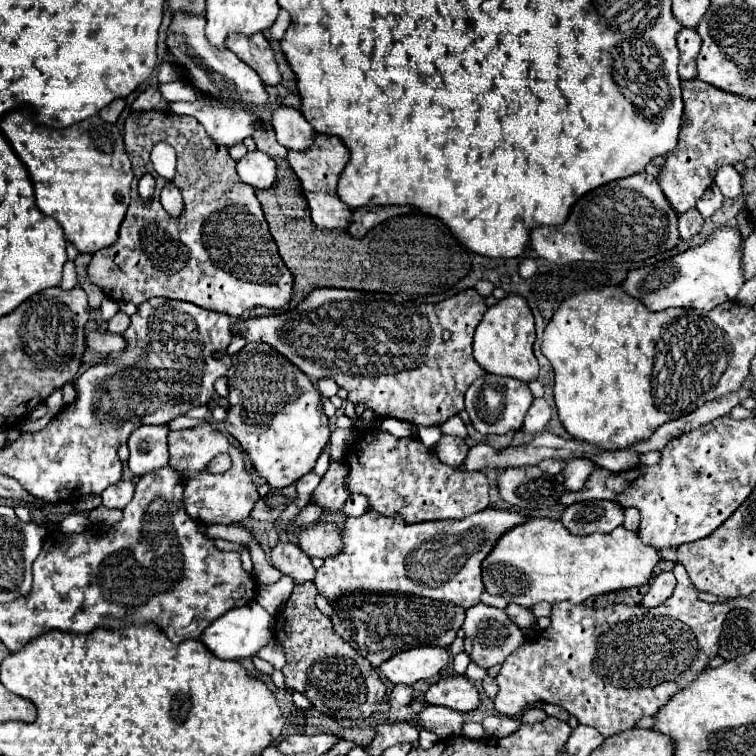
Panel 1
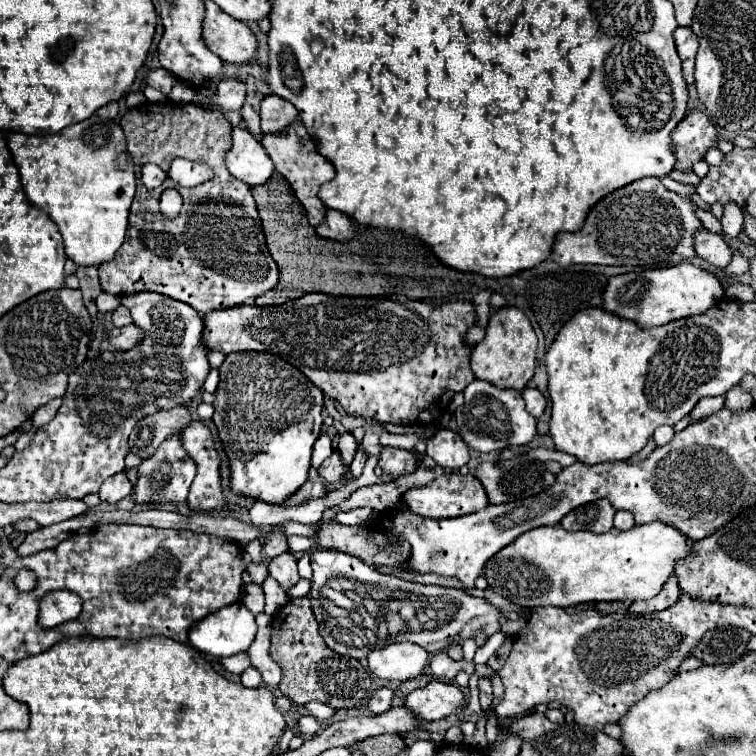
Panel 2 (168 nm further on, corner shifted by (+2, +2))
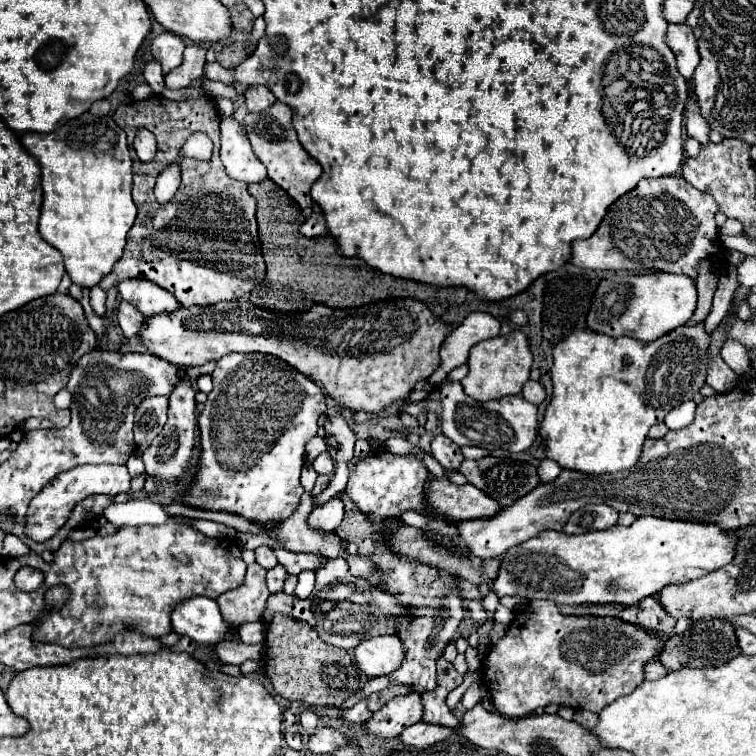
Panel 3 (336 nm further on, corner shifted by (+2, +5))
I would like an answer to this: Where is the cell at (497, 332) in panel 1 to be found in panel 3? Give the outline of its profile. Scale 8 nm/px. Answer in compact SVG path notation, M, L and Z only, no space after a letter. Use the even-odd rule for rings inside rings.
M513 330L509 336L497 336L497 338L479 342L469 352L469 362L467 362L469 374L461 380L463 390L467 392L467 396L479 402L501 400L503 396L521 394L523 384L529 380L531 362L533 362L533 356L529 352L527 336L519 330Z

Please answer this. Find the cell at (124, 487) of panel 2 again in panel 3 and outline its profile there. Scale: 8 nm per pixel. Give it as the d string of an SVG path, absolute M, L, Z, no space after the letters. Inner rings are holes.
M95 464L95 466L77 466L71 468L57 478L53 478L29 504L27 516L25 516L25 534L33 542L47 542L57 534L57 530L69 520L69 512L85 500L91 494L109 494L117 496L121 492L129 490L131 476L127 472L127 466L117 466L117 464Z

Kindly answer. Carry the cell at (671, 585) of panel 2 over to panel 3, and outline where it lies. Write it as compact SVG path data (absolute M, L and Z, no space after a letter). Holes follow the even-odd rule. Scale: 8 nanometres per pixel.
M649 596L647 600L643 600L643 604L637 604L635 608L625 608L623 612L619 612L619 620L639 626L645 632L659 638L667 638L677 622L671 616L667 616L663 608L659 608L657 596Z

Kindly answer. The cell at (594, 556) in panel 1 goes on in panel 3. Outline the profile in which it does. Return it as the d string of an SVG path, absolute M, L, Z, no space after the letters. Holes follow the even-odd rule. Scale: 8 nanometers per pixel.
M655 516L637 518L631 526L615 524L609 530L595 530L585 534L565 534L555 530L545 530L539 536L509 548L501 556L499 576L493 582L493 592L503 596L523 596L527 600L545 598L561 604L623 604L635 606L647 596L659 594L669 584L683 584L705 576L711 570L717 570L729 564L737 550L737 534L723 530L719 524L701 524L687 520L667 520Z

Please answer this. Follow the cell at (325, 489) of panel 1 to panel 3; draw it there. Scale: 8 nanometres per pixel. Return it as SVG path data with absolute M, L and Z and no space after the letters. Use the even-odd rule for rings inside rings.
M329 452L319 454L319 456L311 462L311 466L315 468L317 474L327 474L327 476L331 476L333 470L335 470L335 462L333 462L333 458L331 458Z

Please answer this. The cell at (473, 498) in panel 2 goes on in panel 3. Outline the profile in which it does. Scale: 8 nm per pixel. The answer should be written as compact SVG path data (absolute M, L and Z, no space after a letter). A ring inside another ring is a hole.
M445 478L431 480L427 504L433 514L439 514L441 518L451 518L451 522L493 518L503 508L497 500L489 498L473 484L457 486Z

